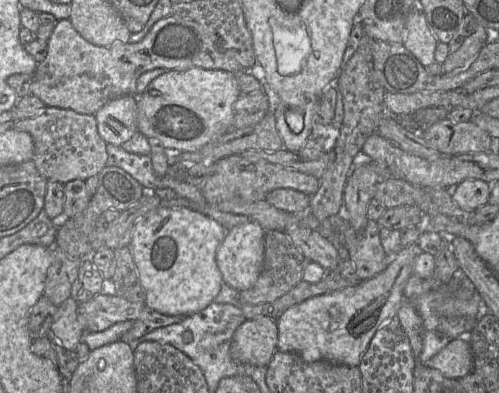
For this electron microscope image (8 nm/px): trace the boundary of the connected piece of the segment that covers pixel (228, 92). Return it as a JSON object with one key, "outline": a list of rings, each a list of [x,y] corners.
{"outline":[[[200,67],[166,70],[164,74],[152,80],[141,95],[136,96],[137,129],[147,138],[159,140],[166,150],[193,152],[235,129],[233,104],[240,96],[241,91],[236,76],[232,72]]]}

